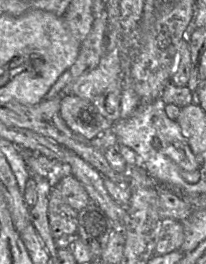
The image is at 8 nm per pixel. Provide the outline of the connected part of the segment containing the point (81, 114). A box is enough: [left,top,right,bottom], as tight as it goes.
[60,95,113,140]

